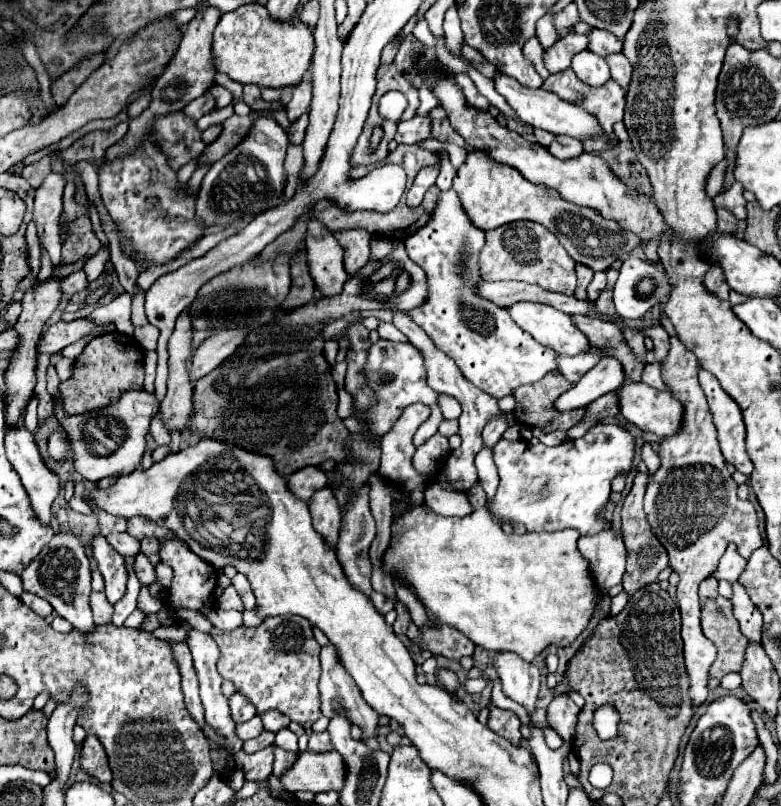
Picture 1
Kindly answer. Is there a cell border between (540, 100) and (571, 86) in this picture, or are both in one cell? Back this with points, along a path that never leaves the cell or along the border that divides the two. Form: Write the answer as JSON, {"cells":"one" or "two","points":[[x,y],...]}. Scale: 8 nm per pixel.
{"cells":"two","points":[[541,88],[555,93],[564,101],[579,105],[599,121],[601,130],[603,130],[602,137],[581,140]]}

